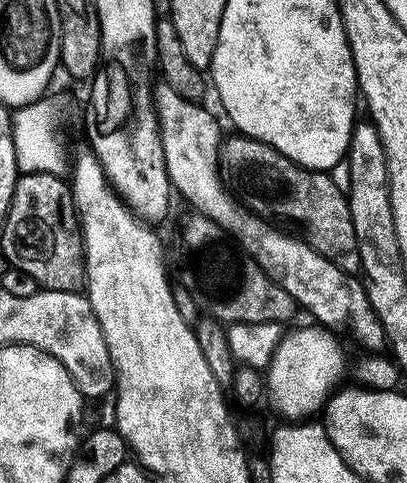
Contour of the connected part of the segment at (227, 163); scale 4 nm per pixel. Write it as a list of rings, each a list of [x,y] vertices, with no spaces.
[[[224,139],[219,150],[219,163],[225,169],[226,187],[235,190],[239,184],[240,190],[251,199],[252,209],[268,217],[292,220],[299,227],[298,235],[306,240],[314,252],[341,270],[358,273],[361,254],[357,230],[353,230],[348,193],[337,190],[333,178],[326,171],[294,164],[288,156],[281,155],[276,148],[270,148],[260,140],[238,139]]]

